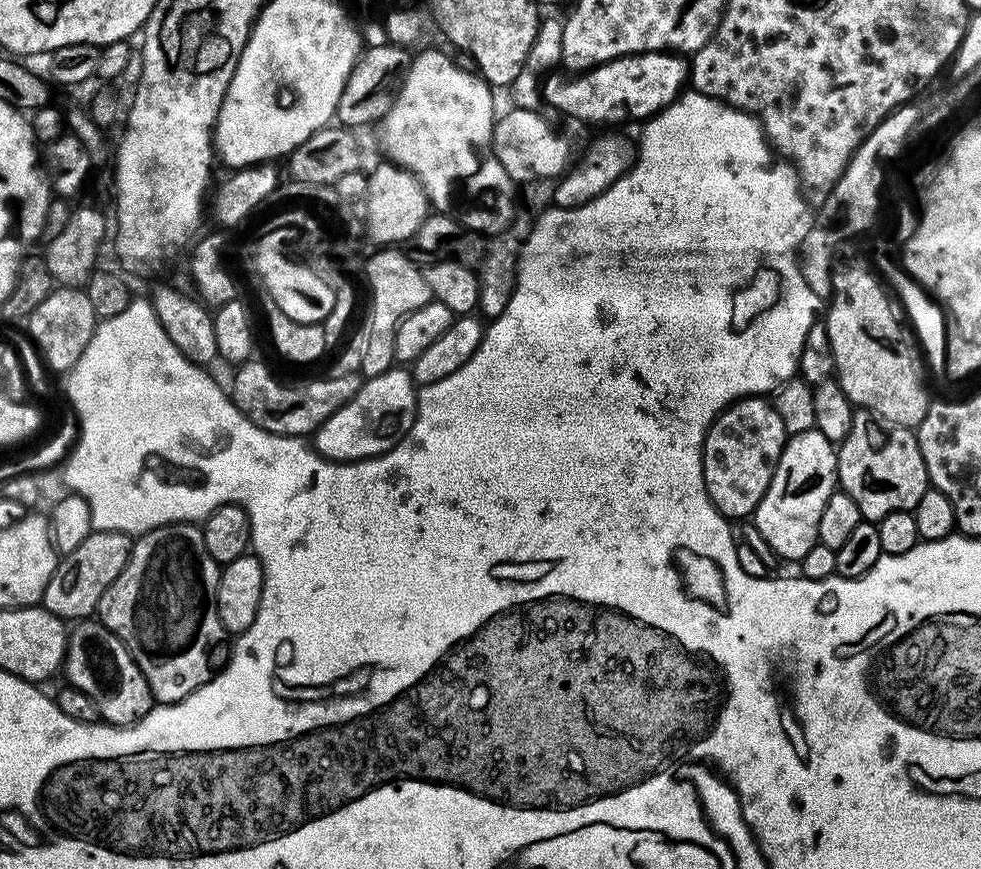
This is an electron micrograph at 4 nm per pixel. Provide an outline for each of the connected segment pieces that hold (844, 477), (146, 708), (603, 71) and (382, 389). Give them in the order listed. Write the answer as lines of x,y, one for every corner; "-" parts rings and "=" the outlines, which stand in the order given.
867,410
852,413
849,433
836,449
836,478
839,487
858,502
861,517
873,522
886,514
911,512
930,487
915,431
889,424
=
85,618
68,632
62,676
71,687
82,690
94,702
97,717
105,724
136,724
154,707
152,691
126,646
106,626
=
639,52
636,56
624,56
620,60
600,64
591,72
581,72
571,78
556,75
549,75
543,85
542,98
546,104
553,104
558,111
576,120
589,120
592,124
620,124
627,116
644,122
667,110
685,91
690,80
690,64
680,54
=
393,366
388,369
387,372
383,372
382,374
378,374
377,376
367,377
361,383
360,389
358,390
358,394
355,398
353,398
350,402
346,402
346,406
342,406
342,410
338,410
334,415
330,417
321,428
316,429
314,433
314,447
317,452
320,453
321,456
326,460
334,460
337,462
351,462
354,460
368,460
371,456
381,456
383,452
388,452
392,449
395,444
399,444
401,438
405,436
405,434
410,430
410,426
416,420
416,398
418,395
418,385
415,380
412,379
411,371
405,370
400,366

